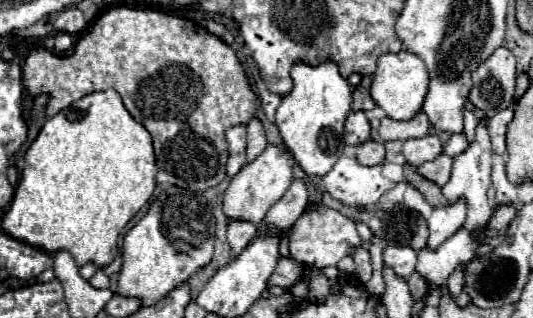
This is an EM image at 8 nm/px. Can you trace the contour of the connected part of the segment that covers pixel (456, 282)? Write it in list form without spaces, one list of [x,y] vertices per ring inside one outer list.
[[[459,268],[459,272],[455,272],[455,276],[451,276],[451,280],[447,282],[447,288],[449,288],[451,298],[457,300],[457,296],[459,296],[461,290],[463,290],[463,268]]]

